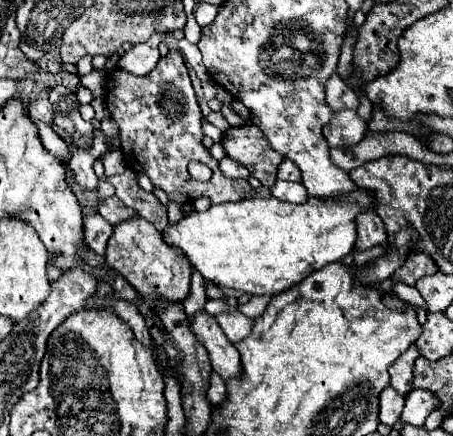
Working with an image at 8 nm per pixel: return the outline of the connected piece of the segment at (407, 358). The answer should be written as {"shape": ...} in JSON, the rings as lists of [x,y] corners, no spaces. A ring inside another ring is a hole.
{"shape":[[[409,347],[395,363],[393,367],[389,367],[389,375],[391,375],[391,387],[395,387],[403,397],[413,389],[411,381],[413,381],[413,363],[419,357],[417,347]]]}

